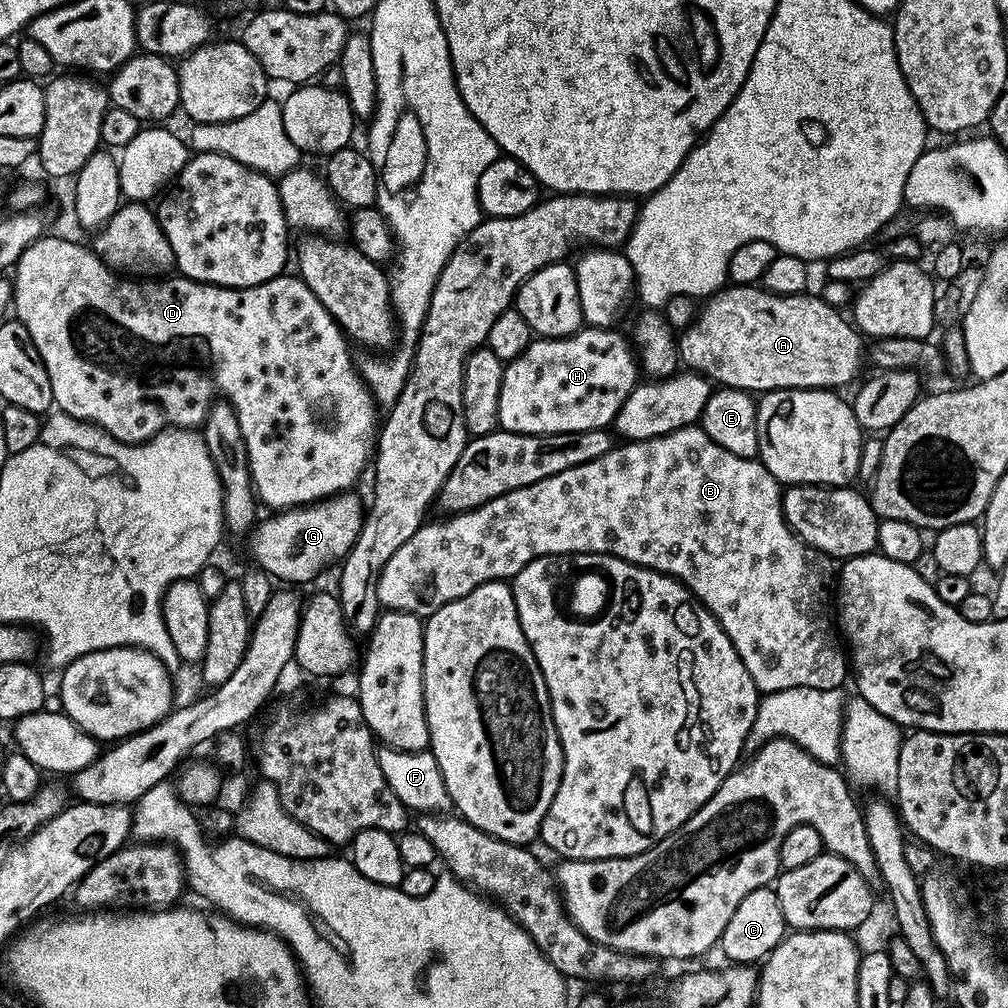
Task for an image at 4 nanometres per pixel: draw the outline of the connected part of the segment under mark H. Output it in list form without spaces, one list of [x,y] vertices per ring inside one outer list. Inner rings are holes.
[[[584,326],[572,336],[533,339],[524,353],[504,365],[498,394],[499,427],[518,434],[608,428],[638,383],[638,357],[629,337],[618,331]]]

